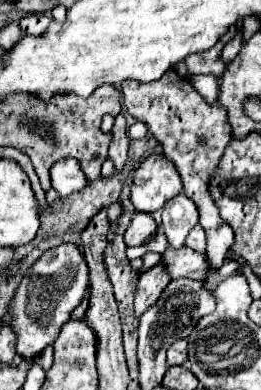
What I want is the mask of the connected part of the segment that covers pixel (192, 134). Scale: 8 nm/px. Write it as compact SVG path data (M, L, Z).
M169 70L161 80L153 84L139 84L137 80L125 80L121 84L123 104L127 112L147 124L149 132L159 140L163 146L163 154L175 164L177 172L183 180L183 194L189 196L199 206L199 224L205 228L207 234L207 250L205 260L209 272L215 272L225 262L227 250L233 246L235 236L229 224L225 224L217 212L213 200L209 200L207 182L217 168L217 160L223 154L223 148L231 140L231 128L227 122L227 110L217 102L207 104L205 98L187 82L185 78L177 76L177 72Z

